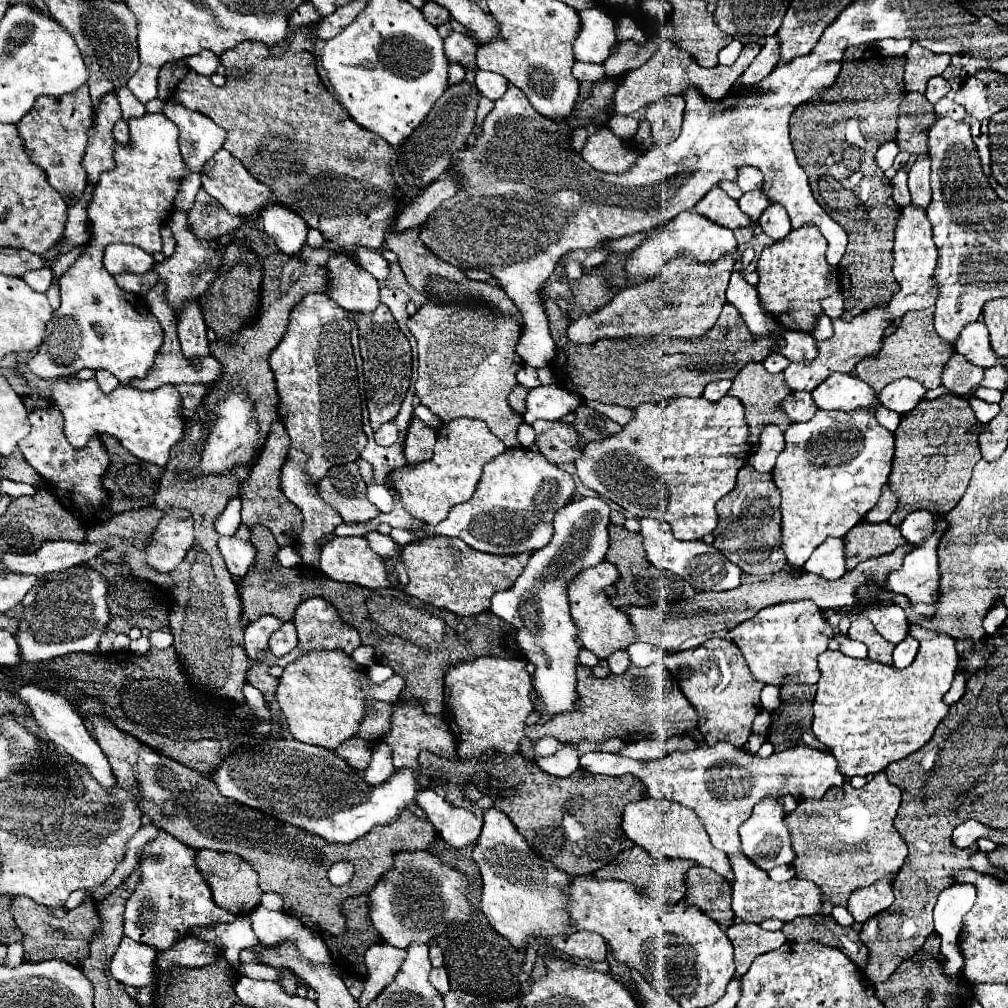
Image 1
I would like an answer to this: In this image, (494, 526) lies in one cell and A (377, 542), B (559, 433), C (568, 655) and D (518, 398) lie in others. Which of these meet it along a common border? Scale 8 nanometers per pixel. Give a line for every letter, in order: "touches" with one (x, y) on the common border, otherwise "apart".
A: touches (395, 541)
B: touches (548, 460)
C: touches (553, 526)
D: apart

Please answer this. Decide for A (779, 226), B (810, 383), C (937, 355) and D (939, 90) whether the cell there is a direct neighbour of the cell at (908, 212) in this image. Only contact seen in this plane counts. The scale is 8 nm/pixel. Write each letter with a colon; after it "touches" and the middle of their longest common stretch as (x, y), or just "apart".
A: apart
B: touches (887, 313)
C: touches (917, 309)
D: apart

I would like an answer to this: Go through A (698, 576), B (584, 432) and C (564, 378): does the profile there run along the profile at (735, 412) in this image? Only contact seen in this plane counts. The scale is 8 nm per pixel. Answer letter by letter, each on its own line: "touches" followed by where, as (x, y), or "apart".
A: touches (670, 528)
B: touches (604, 438)
C: touches (669, 400)

